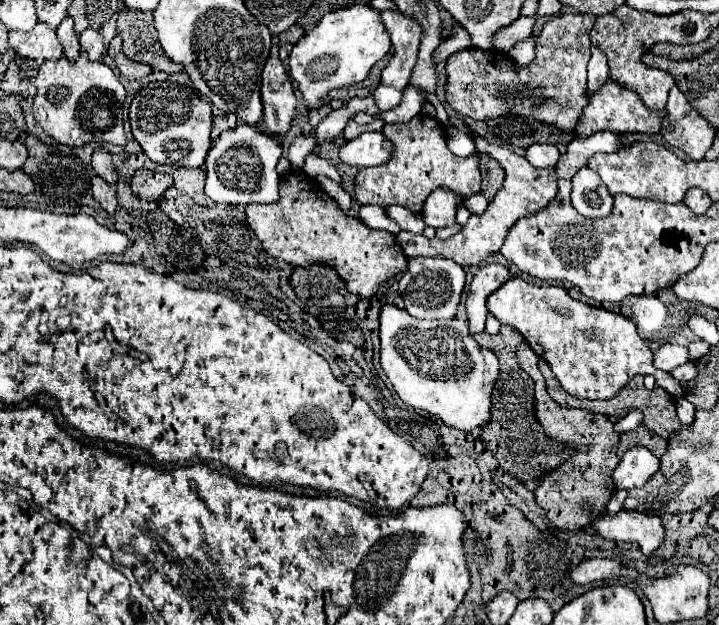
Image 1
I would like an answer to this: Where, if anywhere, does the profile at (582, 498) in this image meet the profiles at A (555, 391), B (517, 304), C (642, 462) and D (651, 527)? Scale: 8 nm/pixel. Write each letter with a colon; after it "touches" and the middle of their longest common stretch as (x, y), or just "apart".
A: touches (558, 402)
B: touches (532, 349)
C: touches (611, 475)
D: touches (595, 515)

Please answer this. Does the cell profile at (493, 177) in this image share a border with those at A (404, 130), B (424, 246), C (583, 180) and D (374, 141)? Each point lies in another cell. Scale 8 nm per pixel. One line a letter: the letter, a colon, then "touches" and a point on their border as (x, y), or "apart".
A: touches (480, 171)
B: touches (501, 168)
C: apart
D: apart

